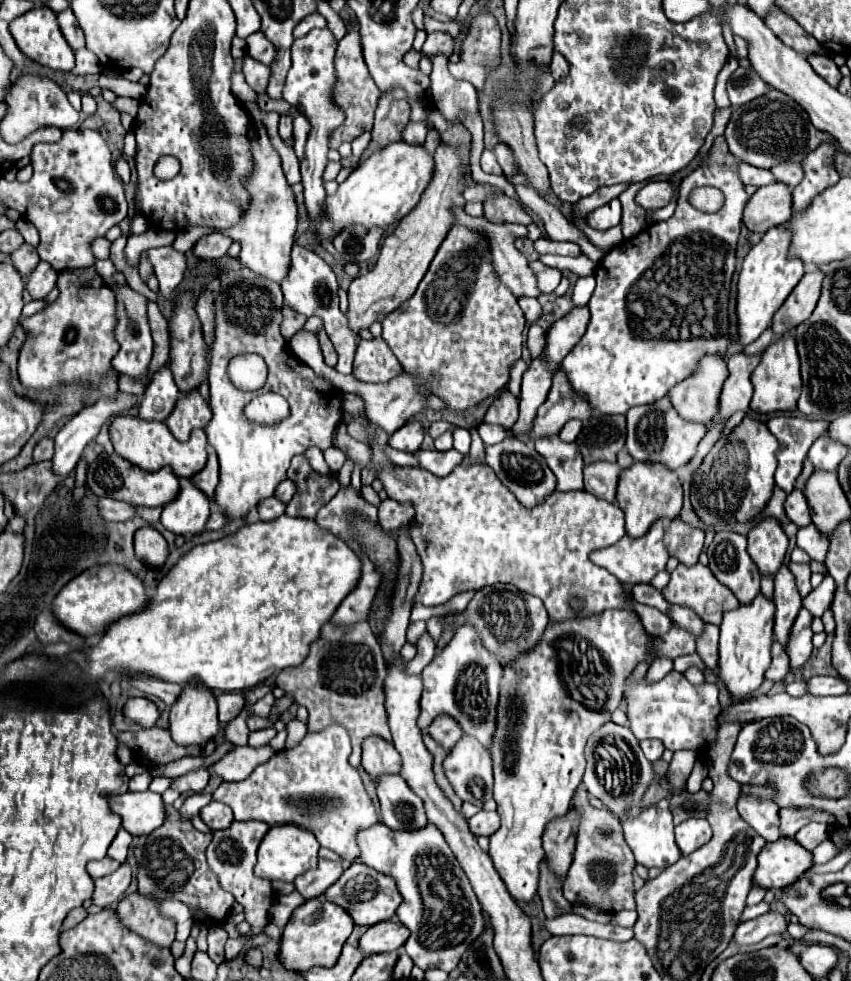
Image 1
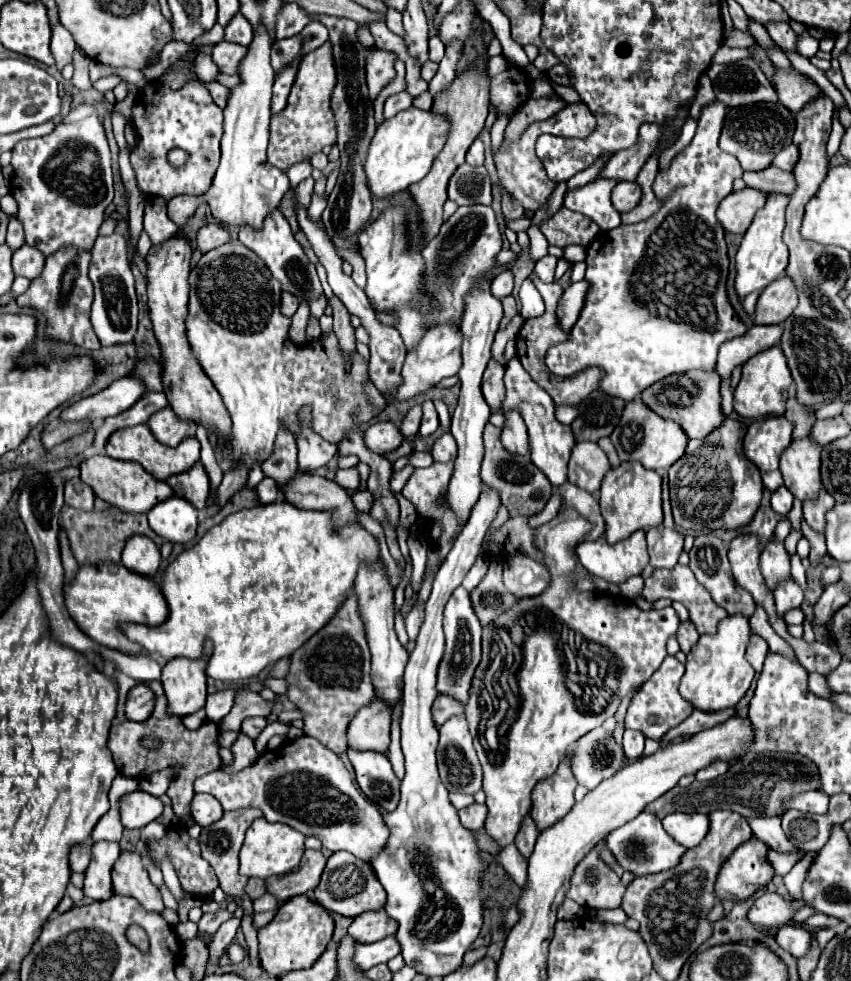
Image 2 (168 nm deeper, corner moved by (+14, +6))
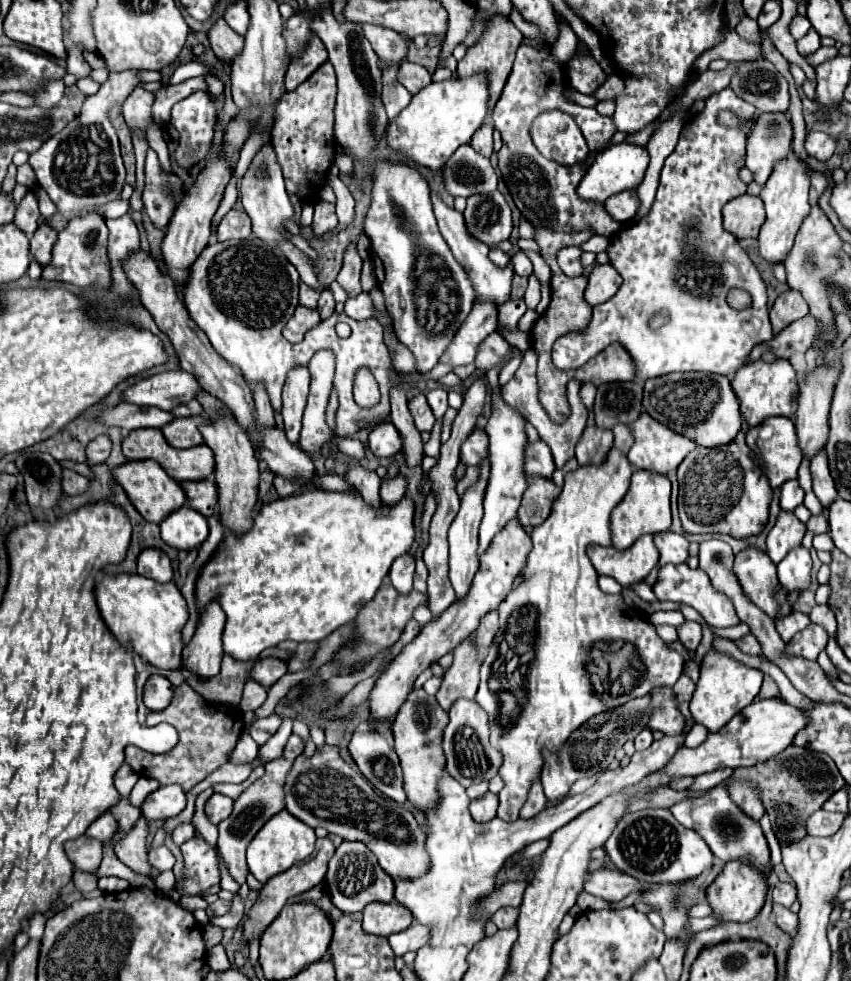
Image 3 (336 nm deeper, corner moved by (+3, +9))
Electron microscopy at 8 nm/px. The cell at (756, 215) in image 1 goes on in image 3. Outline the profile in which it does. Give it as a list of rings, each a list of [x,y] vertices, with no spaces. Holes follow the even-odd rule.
[[[743,194],[733,198],[723,208],[723,226],[737,238],[755,238],[763,224],[763,200]]]

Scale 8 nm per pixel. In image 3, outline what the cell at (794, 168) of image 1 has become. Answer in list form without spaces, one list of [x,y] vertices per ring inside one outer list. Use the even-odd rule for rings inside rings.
[[[809,132],[805,138],[805,150],[809,156],[825,162],[835,150],[835,138],[825,132]]]

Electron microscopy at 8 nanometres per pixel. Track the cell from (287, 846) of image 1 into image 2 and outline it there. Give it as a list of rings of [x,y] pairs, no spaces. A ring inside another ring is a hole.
[[[260,817],[246,831],[246,839],[240,849],[240,875],[260,879],[284,875],[300,863],[302,853],[304,853],[304,835],[300,831],[294,831],[284,823],[268,823],[264,817]]]

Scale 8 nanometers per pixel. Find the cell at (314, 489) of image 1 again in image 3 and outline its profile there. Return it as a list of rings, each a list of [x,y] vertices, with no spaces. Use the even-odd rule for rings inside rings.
[[[307,368],[291,370],[287,376],[287,384],[283,388],[283,410],[281,410],[281,416],[285,420],[285,436],[291,444],[297,444],[299,440],[307,394],[309,394],[309,370]]]

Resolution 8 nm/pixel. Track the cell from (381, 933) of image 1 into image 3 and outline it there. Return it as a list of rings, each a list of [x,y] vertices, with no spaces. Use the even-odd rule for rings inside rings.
[[[371,904],[363,910],[363,930],[379,936],[391,936],[411,926],[413,916],[401,904]]]

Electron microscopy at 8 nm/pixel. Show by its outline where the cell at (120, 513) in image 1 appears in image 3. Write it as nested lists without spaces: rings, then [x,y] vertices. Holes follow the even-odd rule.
[[[65,470],[63,472],[63,492],[69,496],[83,494],[89,488],[89,478],[77,474],[75,470]]]

